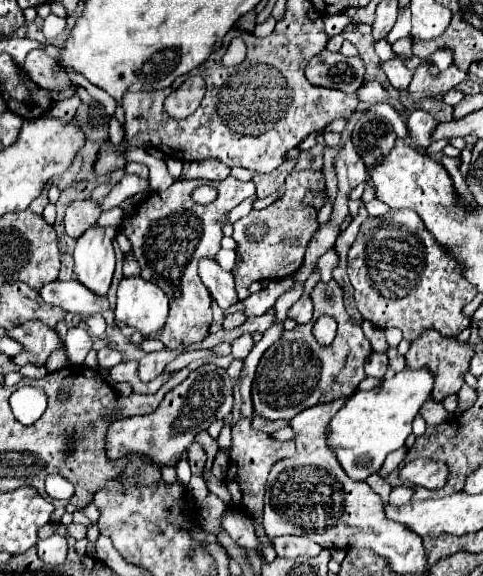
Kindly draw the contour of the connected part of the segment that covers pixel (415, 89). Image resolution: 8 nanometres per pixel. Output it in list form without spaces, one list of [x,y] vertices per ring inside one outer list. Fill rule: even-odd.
[[[423,60],[417,66],[415,76],[409,84],[409,92],[413,98],[423,98],[425,94],[443,94],[467,78],[467,74],[463,74],[463,70],[459,70],[455,64],[451,64],[445,72],[439,72],[437,76],[431,74],[431,66],[435,66],[431,60]]]

